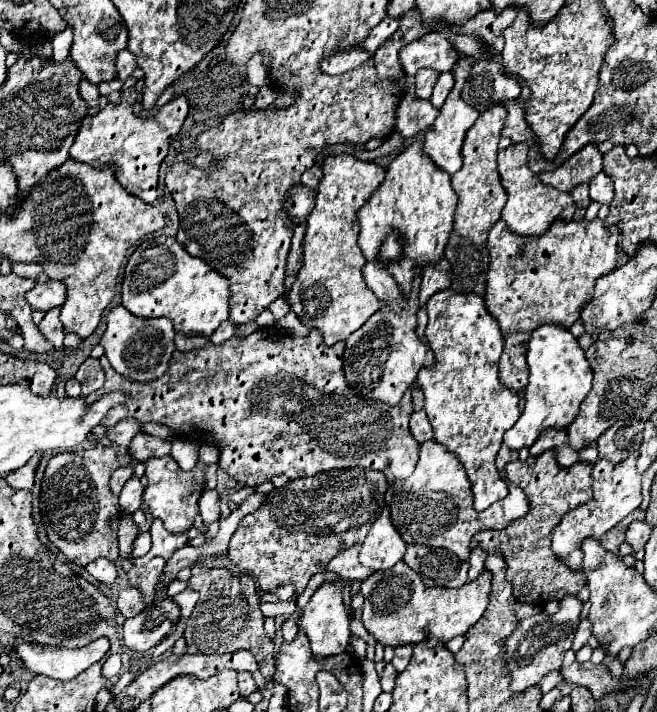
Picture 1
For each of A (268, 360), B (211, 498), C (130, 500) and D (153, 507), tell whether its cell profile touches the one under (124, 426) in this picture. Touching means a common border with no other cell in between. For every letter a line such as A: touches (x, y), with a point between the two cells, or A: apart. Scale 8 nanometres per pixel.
A: touches (124, 418)
B: apart
C: apart
D: apart

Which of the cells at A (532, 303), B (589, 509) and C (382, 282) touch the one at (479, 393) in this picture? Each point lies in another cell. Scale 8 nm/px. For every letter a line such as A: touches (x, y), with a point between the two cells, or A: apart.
A: touches (502, 348)
B: apart
C: touches (427, 367)

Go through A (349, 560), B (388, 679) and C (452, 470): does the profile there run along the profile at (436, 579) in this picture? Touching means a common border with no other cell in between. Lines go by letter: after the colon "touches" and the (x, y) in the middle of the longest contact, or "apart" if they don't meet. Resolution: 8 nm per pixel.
A: apart
B: apart
C: touches (440, 547)

